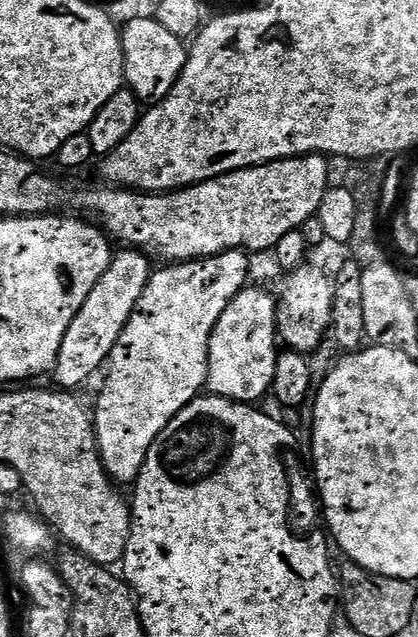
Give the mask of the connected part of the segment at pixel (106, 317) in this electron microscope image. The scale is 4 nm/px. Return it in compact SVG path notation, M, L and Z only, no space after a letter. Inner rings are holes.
M123 249L113 255L108 270L93 286L88 298L77 311L72 325L65 331L61 342L57 364L50 378L61 391L73 391L74 388L88 381L109 361L110 354L119 341L120 334L127 325L128 318L135 312L136 302L146 289L152 275L151 259L138 249Z

